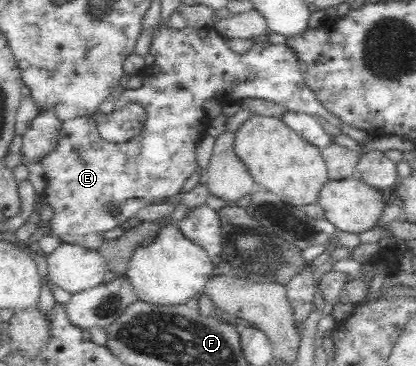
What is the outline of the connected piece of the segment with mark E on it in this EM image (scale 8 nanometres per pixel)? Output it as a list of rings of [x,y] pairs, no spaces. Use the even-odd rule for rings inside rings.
[[[161,23],[155,26],[149,53],[154,56],[154,63],[143,72],[145,78],[142,78],[142,85],[135,89],[122,90],[114,103],[114,109],[120,109],[129,102],[140,102],[148,114],[143,132],[129,142],[117,144],[101,138],[100,133],[91,128],[86,116],[70,118],[63,122],[57,131],[55,150],[42,160],[44,180],[47,184],[43,196],[53,211],[50,234],[58,237],[62,243],[78,244],[98,251],[105,241],[103,232],[121,226],[144,206],[170,200],[173,195],[181,192],[185,180],[198,170],[195,148],[206,136],[207,128],[210,126],[206,109],[203,108],[203,102],[209,98],[218,99],[222,104],[239,102],[246,98],[273,100],[296,113],[321,116],[342,130],[343,134],[364,145],[375,138],[369,131],[345,125],[325,109],[315,97],[315,93],[303,81],[297,55],[287,43],[272,44],[269,41],[258,41],[247,52],[239,54],[231,50],[227,38],[219,34],[213,26],[195,28],[186,26],[174,30]]]

